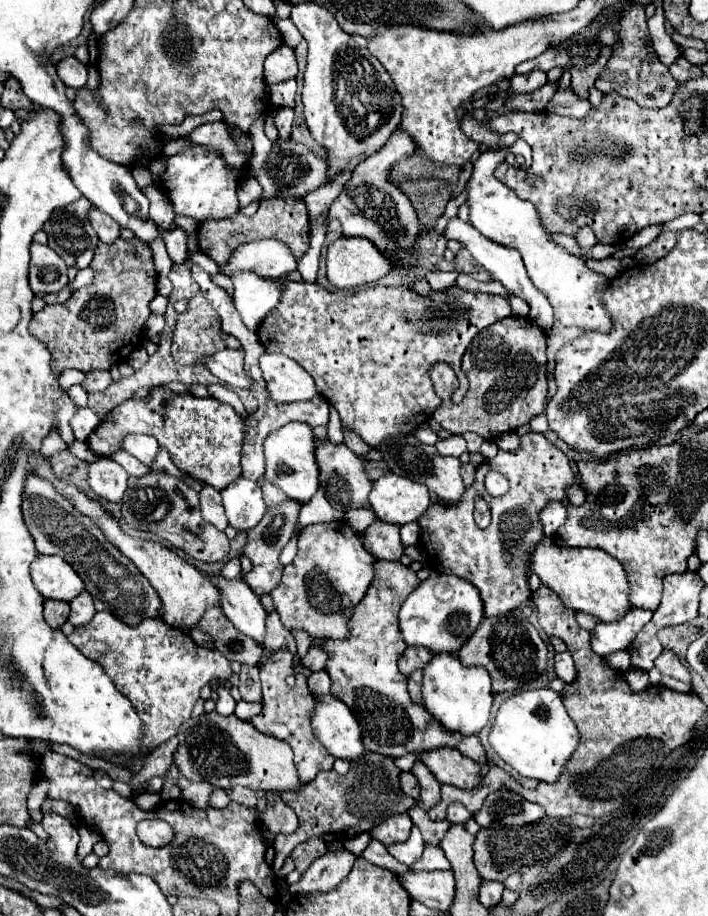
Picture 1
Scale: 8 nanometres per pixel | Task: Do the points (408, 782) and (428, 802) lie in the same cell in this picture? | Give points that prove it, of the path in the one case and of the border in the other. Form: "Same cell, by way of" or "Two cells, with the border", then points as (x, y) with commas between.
Two cells, with the border (411, 772), (417, 778), (420, 787), (420, 799), (418, 801)

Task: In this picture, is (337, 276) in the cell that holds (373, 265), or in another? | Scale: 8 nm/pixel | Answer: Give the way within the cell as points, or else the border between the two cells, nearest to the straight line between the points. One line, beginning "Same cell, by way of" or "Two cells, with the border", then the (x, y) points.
Same cell, by way of (354, 264)

